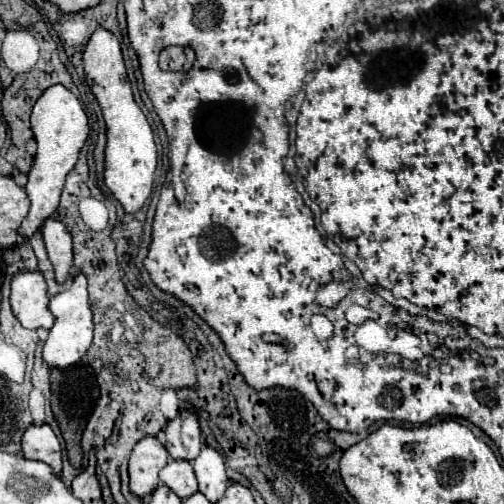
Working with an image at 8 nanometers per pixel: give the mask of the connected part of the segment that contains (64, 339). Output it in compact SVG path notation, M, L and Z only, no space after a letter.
M77 275L73 285L59 295L49 299L49 311L55 315L55 325L49 331L49 337L43 345L43 361L49 367L65 369L77 363L89 349L93 341L93 315L89 307L89 293L87 293L87 279L85 275Z

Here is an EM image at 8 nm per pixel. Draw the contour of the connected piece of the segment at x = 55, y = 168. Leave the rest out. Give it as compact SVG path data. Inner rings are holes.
M57 83L57 85L47 87L43 95L35 101L33 113L31 113L31 131L37 141L37 155L29 171L29 181L25 185L25 191L31 199L29 215L23 219L21 229L19 229L19 233L25 237L31 237L37 229L41 229L45 219L55 215L55 209L59 207L59 197L63 191L63 181L67 173L75 167L79 151L87 141L89 119L79 99L67 87Z

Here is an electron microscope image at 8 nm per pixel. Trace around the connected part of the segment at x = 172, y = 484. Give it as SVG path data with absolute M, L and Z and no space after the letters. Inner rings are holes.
M169 461L161 469L159 479L165 487L169 487L181 499L191 497L197 491L195 473L193 473L193 467L189 461Z

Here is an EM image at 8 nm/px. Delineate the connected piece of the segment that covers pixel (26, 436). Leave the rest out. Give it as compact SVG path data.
M31 425L23 433L23 455L47 463L55 475L61 473L61 443L49 425Z

